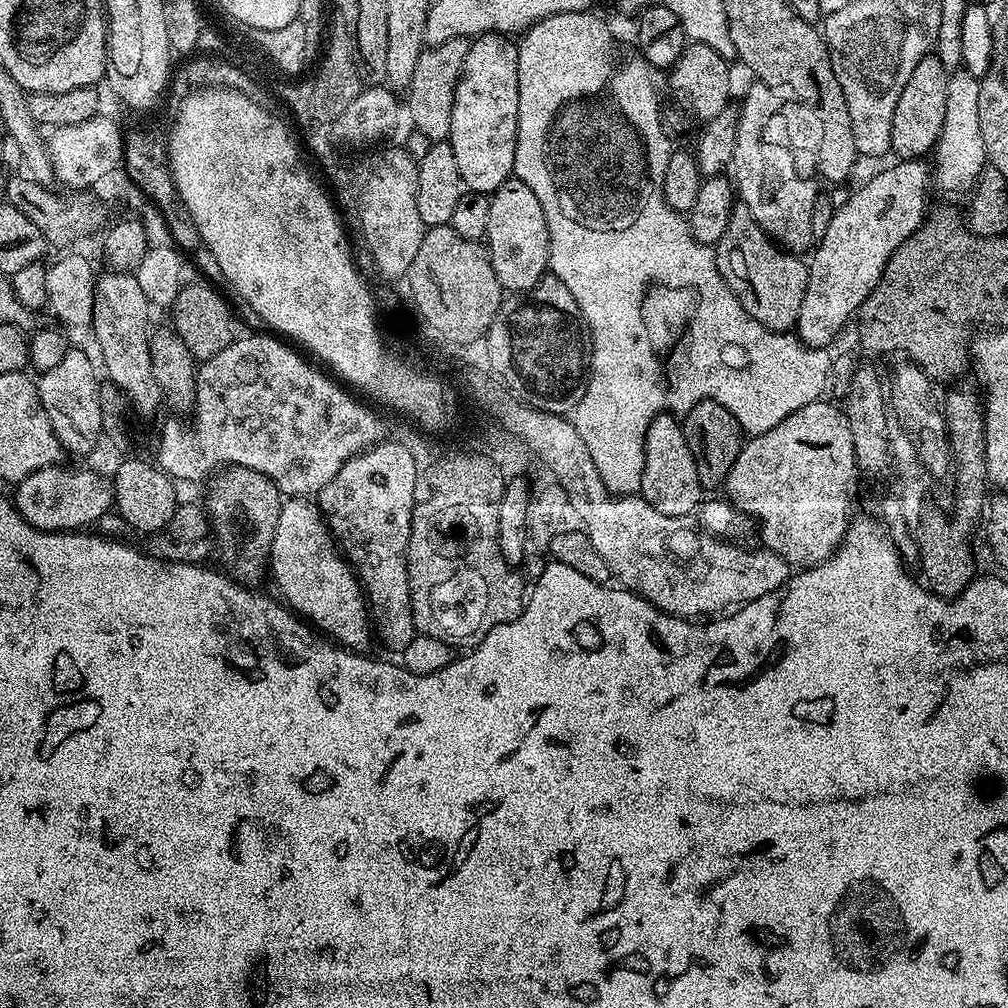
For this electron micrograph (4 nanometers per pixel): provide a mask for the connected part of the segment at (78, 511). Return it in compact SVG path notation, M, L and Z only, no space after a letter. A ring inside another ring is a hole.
M53 466L50 468L43 468L42 470L38 470L34 474L30 474L29 476L23 477L19 481L20 484L16 488L16 496L14 492L14 503L17 510L22 514L22 518L26 518L26 522L30 522L30 526L34 526L38 530L42 530L43 532L71 532L73 530L84 530L89 526L87 524L95 525L101 518L109 515L110 509L114 504L114 493L112 490L112 480L109 477L99 476L96 472L91 472L88 468L64 468L65 466Z

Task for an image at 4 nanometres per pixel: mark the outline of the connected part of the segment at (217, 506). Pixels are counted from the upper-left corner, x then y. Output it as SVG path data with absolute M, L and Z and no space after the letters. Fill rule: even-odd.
M225 466L215 473L207 481L208 493L202 499L203 507L208 514L208 523L212 530L215 547L218 556L224 559L223 567L227 575L231 576L237 584L256 586L256 583L266 576L269 567L271 544L274 542L275 526L278 525L278 516L282 503L282 493L276 489L276 483L262 474L258 474L249 468Z

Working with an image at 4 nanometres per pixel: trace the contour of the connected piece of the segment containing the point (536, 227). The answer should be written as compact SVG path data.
M510 178L491 193L490 226L486 237L488 256L494 266L494 274L500 280L501 289L509 293L529 292L549 271L548 227L546 214L542 214L542 202L526 182Z

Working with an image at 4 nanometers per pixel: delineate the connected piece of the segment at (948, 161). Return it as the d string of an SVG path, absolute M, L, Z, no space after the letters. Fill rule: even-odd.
M963 70L953 71L948 78L946 94L946 122L940 131L940 141L936 143L934 157L934 180L948 192L971 189L986 167L982 126L978 126L978 90L980 81Z

